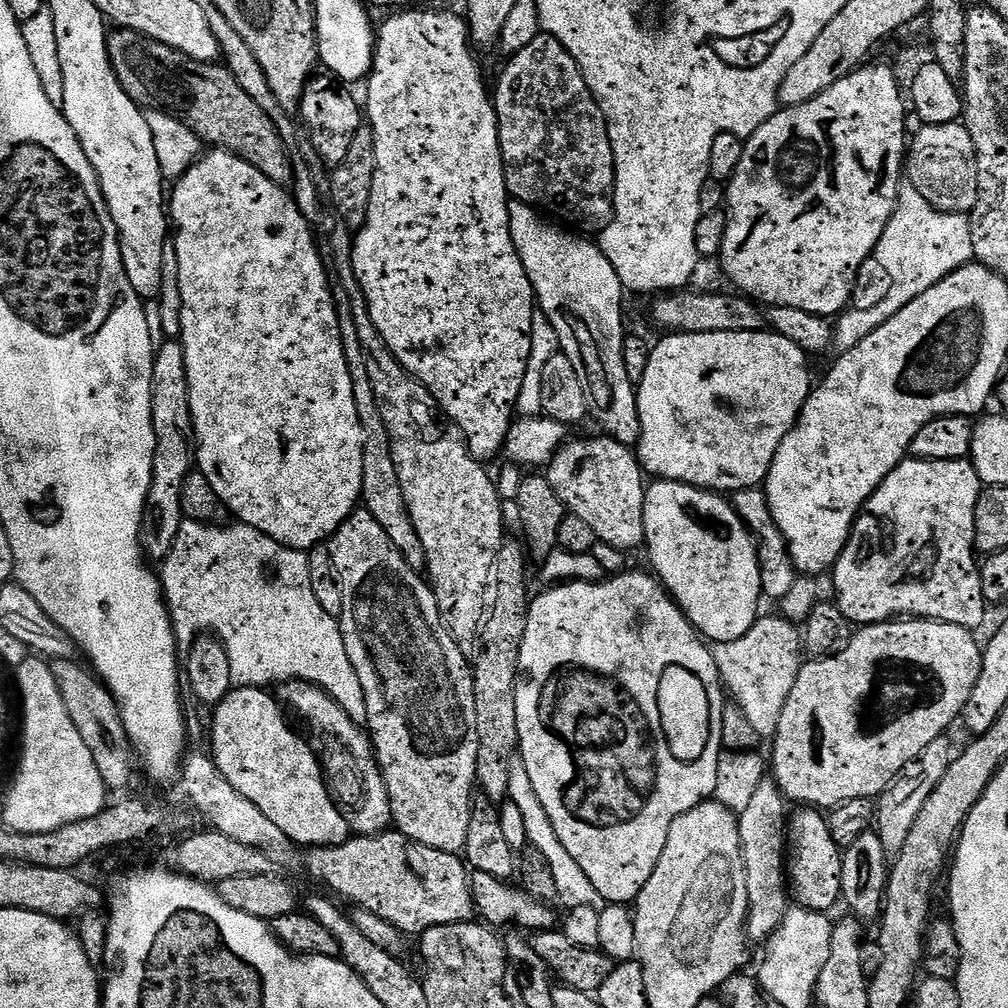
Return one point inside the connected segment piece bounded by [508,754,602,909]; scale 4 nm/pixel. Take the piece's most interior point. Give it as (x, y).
(574, 889)

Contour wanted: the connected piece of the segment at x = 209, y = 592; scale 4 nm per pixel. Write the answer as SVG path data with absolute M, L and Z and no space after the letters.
M185 520L178 530L178 538L174 542L172 553L164 559L161 568L164 569L159 569L158 575L164 589L164 603L167 604L169 612L172 613L172 629L176 631L177 645L187 646L193 644L196 637L201 634L214 634L228 652L230 678L235 687L267 689L272 686L268 684L283 686L290 680L304 680L308 684L317 684L326 694L330 694L330 698L334 698L338 702L338 706L342 710L346 710L346 714L357 726L367 725L366 694L362 694L362 682L358 682L358 674L354 674L354 666L350 666L350 658L346 654L346 646L340 633L339 619L326 614L326 610L322 610L318 598L314 598L314 586L310 586L310 566L308 565L307 551L282 546L278 542L274 542L274 538L262 534L262 530L254 530L239 522L232 522L227 526L217 526L215 524L200 524L196 520Z

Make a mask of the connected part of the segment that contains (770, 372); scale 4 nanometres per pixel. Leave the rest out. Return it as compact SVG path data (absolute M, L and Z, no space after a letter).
M765 330L762 332L707 332L694 334L693 332L677 332L665 335L649 351L648 361L644 373L636 388L636 405L640 419L640 442L638 445L638 459L640 467L649 477L658 480L673 480L689 484L695 488L706 488L717 494L731 494L743 488L758 488L768 477L770 466L774 462L774 454L778 454L778 446L782 446L782 438L790 434L800 416L802 406L808 401L808 395L814 387L814 379L808 373L809 357L790 338L782 338L777 332Z

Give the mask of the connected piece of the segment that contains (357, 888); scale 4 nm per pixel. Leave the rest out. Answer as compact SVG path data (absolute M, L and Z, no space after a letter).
M399 830L379 836L353 835L332 848L309 848L303 853L304 868L329 893L337 892L357 909L378 914L400 933L419 937L420 933L443 924L462 924L476 916L472 901L470 872L455 852L422 846Z

